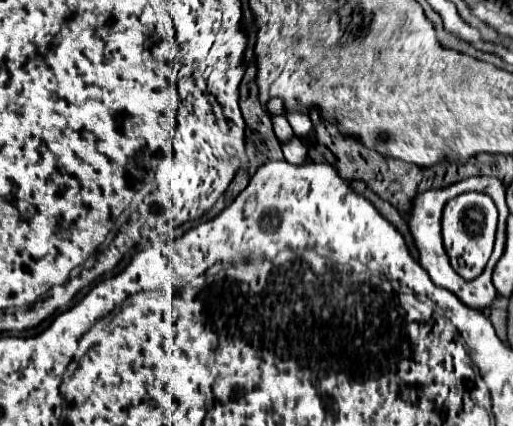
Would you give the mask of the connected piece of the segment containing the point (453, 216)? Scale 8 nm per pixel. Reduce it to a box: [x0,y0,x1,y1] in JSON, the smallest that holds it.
[441,191,497,281]

